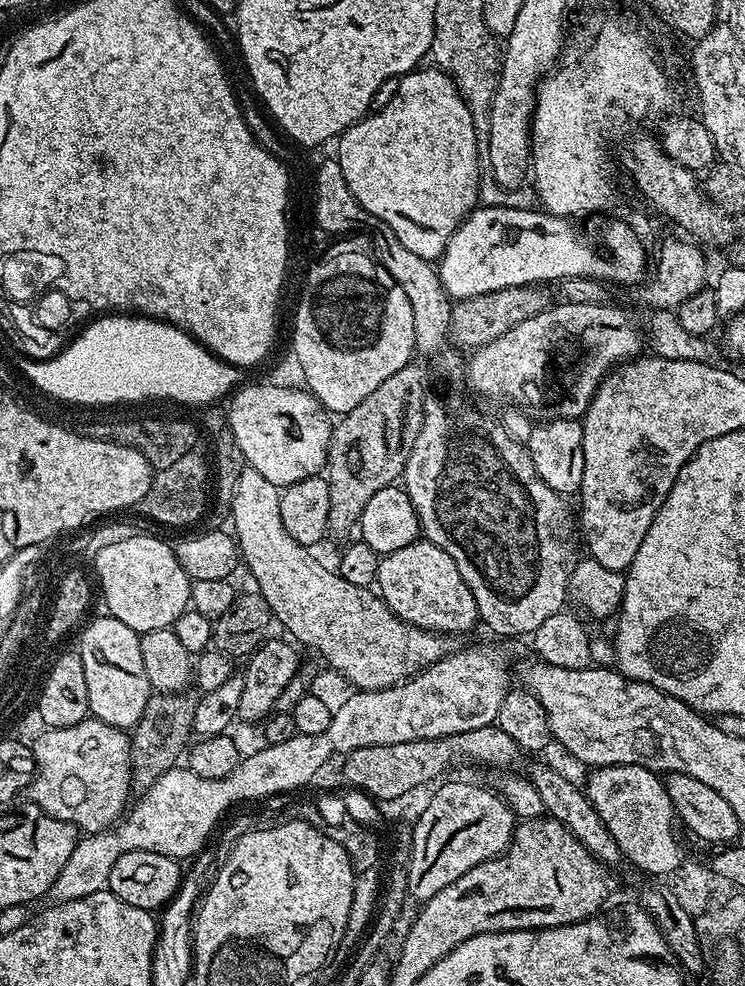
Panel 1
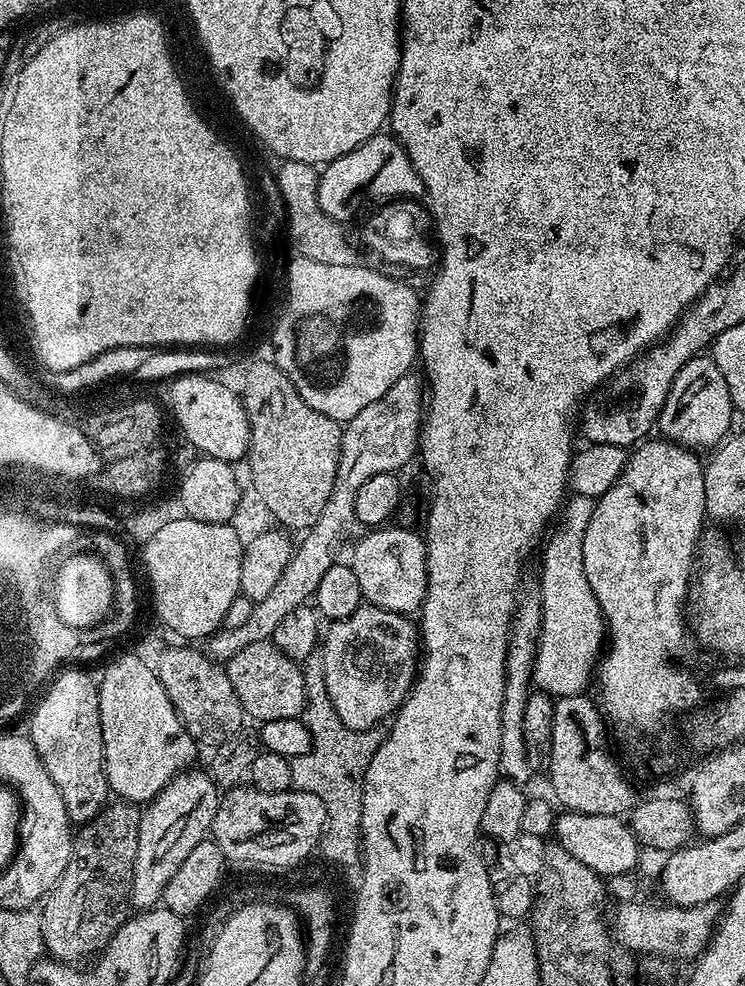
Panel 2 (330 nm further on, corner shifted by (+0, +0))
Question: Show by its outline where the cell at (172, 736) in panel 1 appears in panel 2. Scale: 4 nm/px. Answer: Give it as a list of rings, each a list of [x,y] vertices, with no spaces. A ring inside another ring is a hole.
[[[109,802],[75,833],[70,862],[39,909],[44,923],[42,938],[51,959],[76,964],[87,956],[95,957],[128,919],[140,813],[141,809],[131,802]]]

